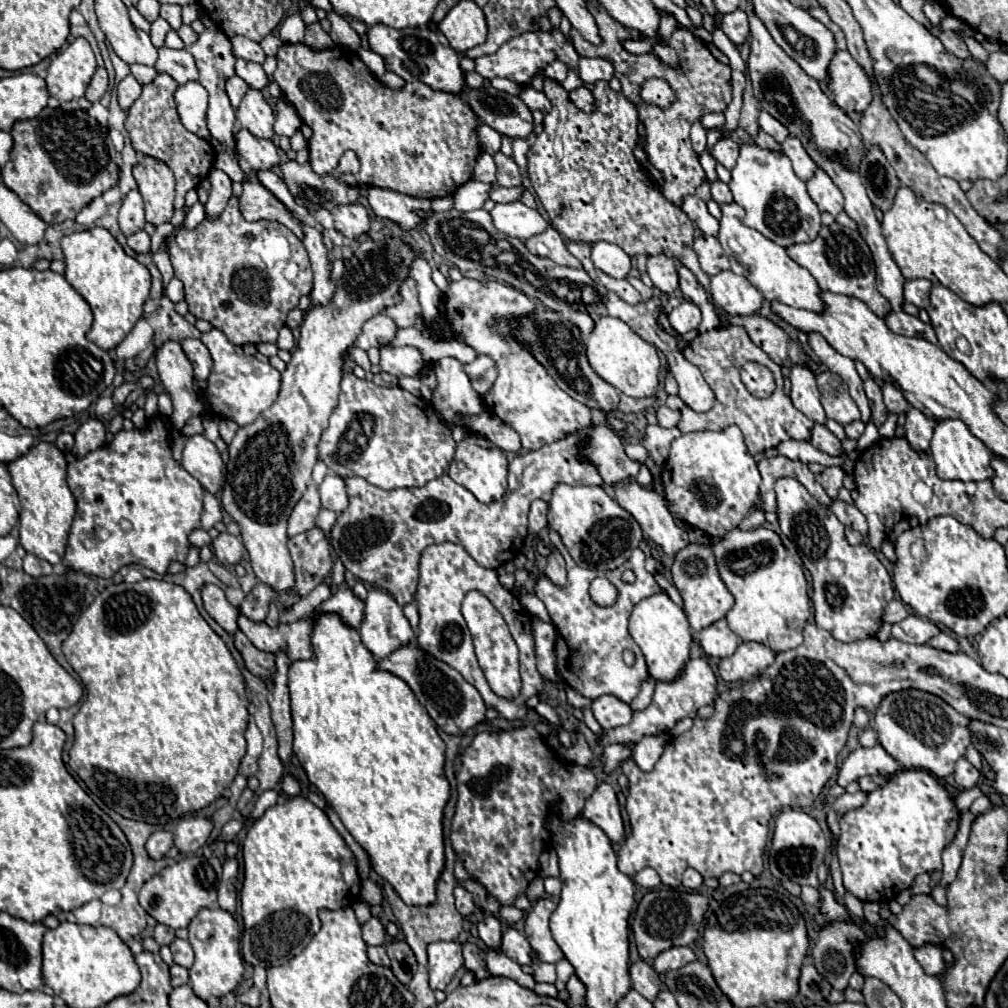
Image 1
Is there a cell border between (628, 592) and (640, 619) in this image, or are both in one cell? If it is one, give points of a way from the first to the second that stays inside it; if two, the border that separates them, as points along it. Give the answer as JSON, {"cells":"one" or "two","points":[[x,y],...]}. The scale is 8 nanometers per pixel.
{"cells":"two","points":[[650,676],[645,656],[641,653],[641,649],[639,649],[639,646],[633,641],[629,633],[628,622],[630,612],[639,601],[662,590]]}

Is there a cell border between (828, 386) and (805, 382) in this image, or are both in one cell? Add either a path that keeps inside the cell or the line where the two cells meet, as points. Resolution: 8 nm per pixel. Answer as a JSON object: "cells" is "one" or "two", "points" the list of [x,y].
{"cells":"two","points":[[816,373],[816,384],[820,393],[820,400],[823,404],[823,409],[825,410],[828,419]]}

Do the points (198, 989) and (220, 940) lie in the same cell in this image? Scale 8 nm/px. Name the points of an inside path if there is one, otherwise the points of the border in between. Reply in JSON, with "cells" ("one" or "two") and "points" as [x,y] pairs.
{"cells":"one","points":[[208,978]]}

